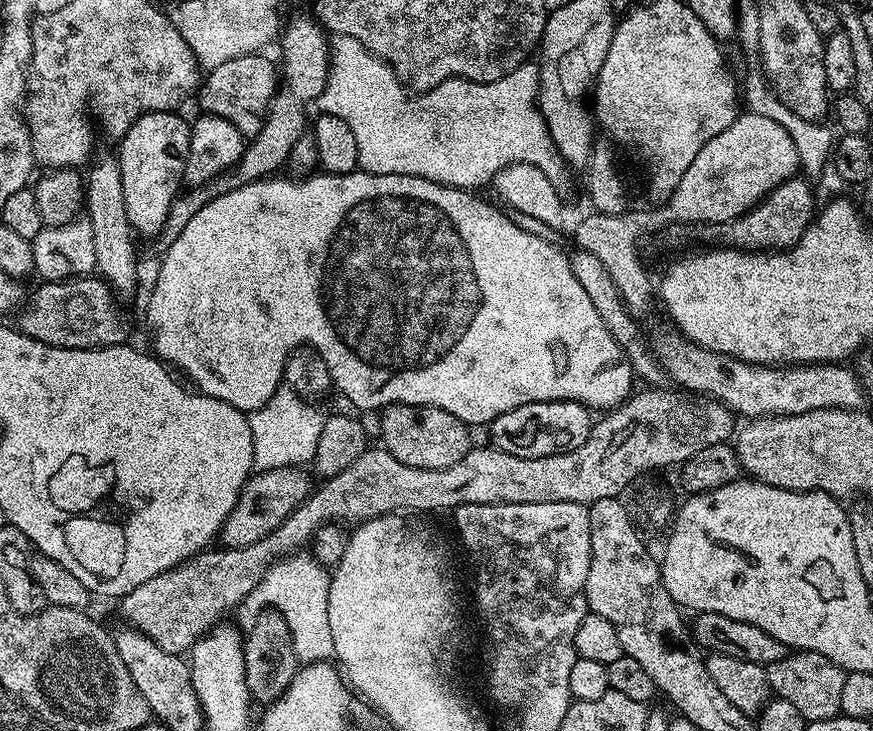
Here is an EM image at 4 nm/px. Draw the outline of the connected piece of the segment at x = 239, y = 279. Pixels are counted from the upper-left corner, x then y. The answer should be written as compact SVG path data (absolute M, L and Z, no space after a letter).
M363 170L342 174L341 176L316 175L305 175L300 178L300 181L263 178L254 180L241 188L231 188L228 192L213 195L211 202L206 206L202 206L202 210L198 210L198 214L194 214L194 218L190 218L190 222L186 222L186 226L180 233L171 237L169 244L172 245L169 246L168 253L165 254L164 261L161 262L160 269L156 272L156 281L152 284L152 293L148 296L148 324L152 327L152 340L156 343L155 355L163 360L165 364L175 369L177 373L185 372L192 379L190 384L195 391L203 392L206 396L218 398L222 402L234 406L240 412L251 414L267 403L268 399L281 387L284 378L284 361L289 359L290 353L301 346L311 345L326 362L326 366L332 375L333 385L337 389L340 387L341 394L354 407L383 410L389 408L392 404L421 404L422 406L446 410L450 414L454 414L454 418L458 418L463 424L469 426L475 426L475 424L491 425L492 420L502 414L506 414L506 410L514 410L518 406L526 406L534 402L577 400L589 410L595 410L595 408L611 410L620 407L629 396L633 395L632 380L634 381L634 373L631 362L628 361L626 354L616 344L610 334L610 330L602 322L601 315L594 308L594 302L590 302L590 294L586 294L586 290L582 290L582 282L578 282L578 278L574 278L574 270L570 270L570 262L568 261L569 253L567 251L563 252L560 248L555 248L557 245L553 241L543 240L534 234L526 234L526 230L519 228L507 215L503 216L494 205L487 204L484 200L479 200L476 197L479 195L473 194L471 191L463 188L448 188L445 184L435 184L421 176L395 176L394 174L375 176L372 172Z

